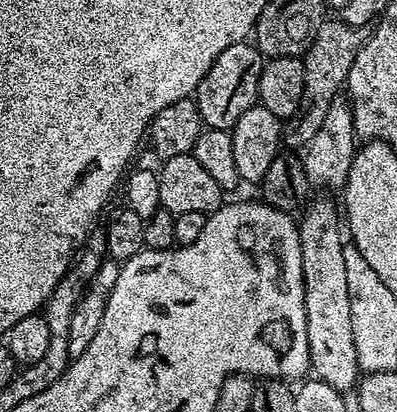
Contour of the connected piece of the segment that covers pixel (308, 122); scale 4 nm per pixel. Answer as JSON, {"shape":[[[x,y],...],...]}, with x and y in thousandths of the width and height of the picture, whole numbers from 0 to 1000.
{"shape":[[[851,44],[824,46],[811,56],[781,119],[758,138],[766,160],[766,228],[756,238],[746,277],[736,277],[710,306],[710,345],[723,362],[761,364],[786,345],[786,333],[796,328],[796,316],[806,316],[836,248],[864,221],[877,170],[887,170],[887,150],[917,102],[927,102],[935,75],[935,63],[889,68]]]}

